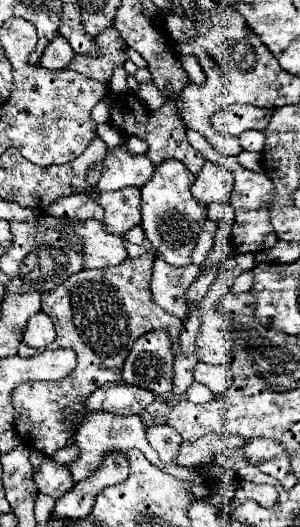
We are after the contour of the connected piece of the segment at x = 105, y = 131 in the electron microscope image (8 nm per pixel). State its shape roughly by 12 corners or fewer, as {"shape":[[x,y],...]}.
{"shape":[[110,122],[98,124],[98,136],[108,148],[120,144],[122,134]]}

